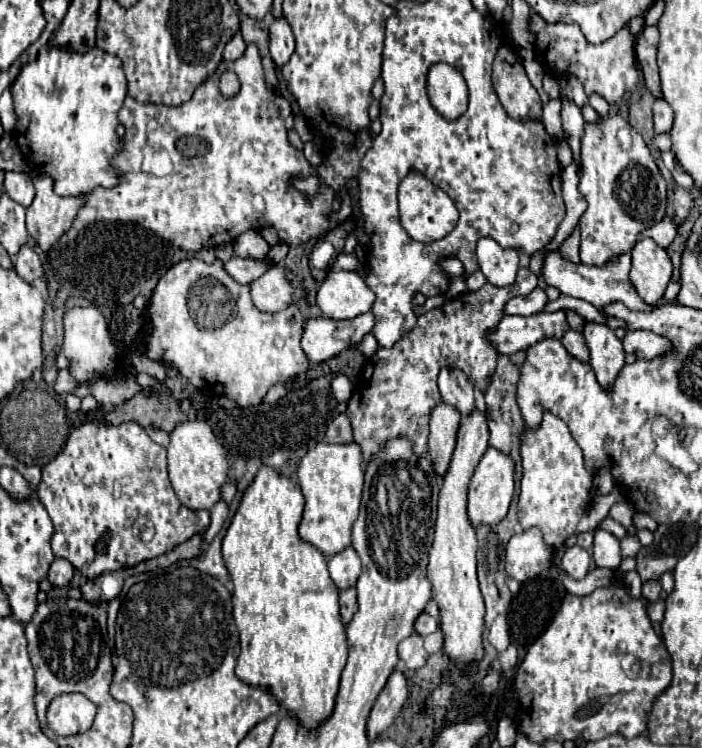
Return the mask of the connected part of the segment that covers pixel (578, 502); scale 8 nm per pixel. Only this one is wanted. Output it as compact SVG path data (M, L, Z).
M544 414L538 430L526 430L522 436L522 482L518 500L518 520L522 528L538 526L544 542L558 548L570 534L576 532L580 518L592 502L592 472L584 468L584 458L578 442L572 438L564 420Z

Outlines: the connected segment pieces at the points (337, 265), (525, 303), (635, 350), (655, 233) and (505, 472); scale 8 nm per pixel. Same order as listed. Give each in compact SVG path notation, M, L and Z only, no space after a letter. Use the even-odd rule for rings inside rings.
M338 254L338 258L336 258L336 262L334 262L334 266L332 266L334 270L356 270L358 268L358 260L356 260L356 256L354 254Z
M536 286L536 290L532 290L528 296L516 296L512 298L504 312L506 314L520 314L520 316L530 316L530 314L536 314L536 312L542 312L544 306L548 304L548 296L546 296L546 290Z
M650 330L626 332L626 336L622 338L622 346L624 346L624 352L632 352L636 358L644 358L644 360L662 356L662 354L670 352L670 348L672 348L672 344L666 338L662 338Z
M666 216L660 224L656 224L656 226L652 226L652 228L648 228L648 230L644 230L642 232L642 236L646 238L652 238L658 246L662 246L662 248L668 248L670 246L670 242L674 240L674 236L676 236L676 224Z
M488 446L488 450L484 452L484 456L482 456L480 464L476 466L476 472L470 480L468 516L470 516L470 522L474 526L480 526L480 524L494 526L494 524L498 524L500 520L506 518L508 506L510 506L512 496L514 496L514 472L516 472L514 460L508 454Z

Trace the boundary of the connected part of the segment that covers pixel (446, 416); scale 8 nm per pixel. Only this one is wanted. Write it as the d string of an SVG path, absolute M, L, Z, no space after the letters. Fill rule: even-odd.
M440 402L430 418L430 460L438 474L438 478L444 478L450 458L456 448L456 432L460 428L460 412L444 402Z

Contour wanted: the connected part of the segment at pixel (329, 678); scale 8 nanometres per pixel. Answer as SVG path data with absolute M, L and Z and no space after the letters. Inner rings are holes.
M262 466L246 490L232 524L222 540L222 556L234 582L234 620L240 632L240 656L236 676L248 684L274 694L276 702L296 716L298 724L314 730L332 716L340 674L348 658L346 628L338 610L340 590L332 582L326 558L312 544L302 542L298 524L304 510L304 496L296 484Z

